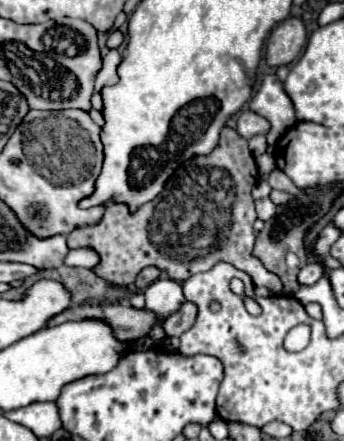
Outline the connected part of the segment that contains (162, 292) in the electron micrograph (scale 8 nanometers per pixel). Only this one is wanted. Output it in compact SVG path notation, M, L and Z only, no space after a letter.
M168 277L156 279L152 285L146 287L144 295L146 295L146 309L158 313L160 317L172 315L186 301L182 295L182 287Z

